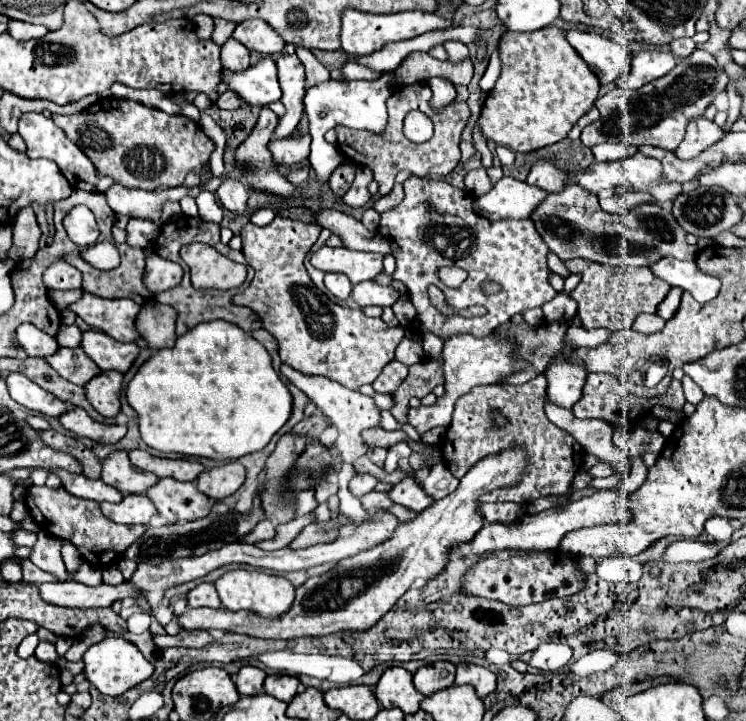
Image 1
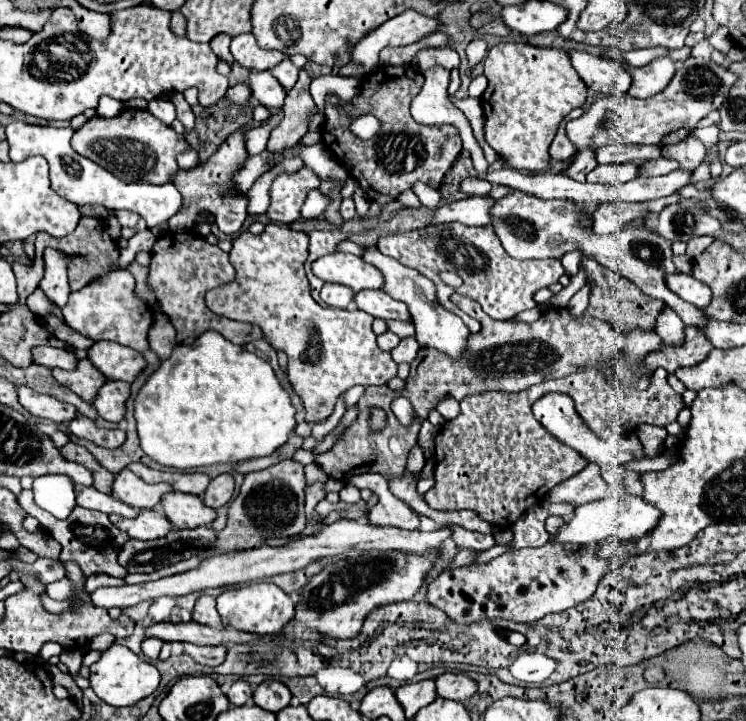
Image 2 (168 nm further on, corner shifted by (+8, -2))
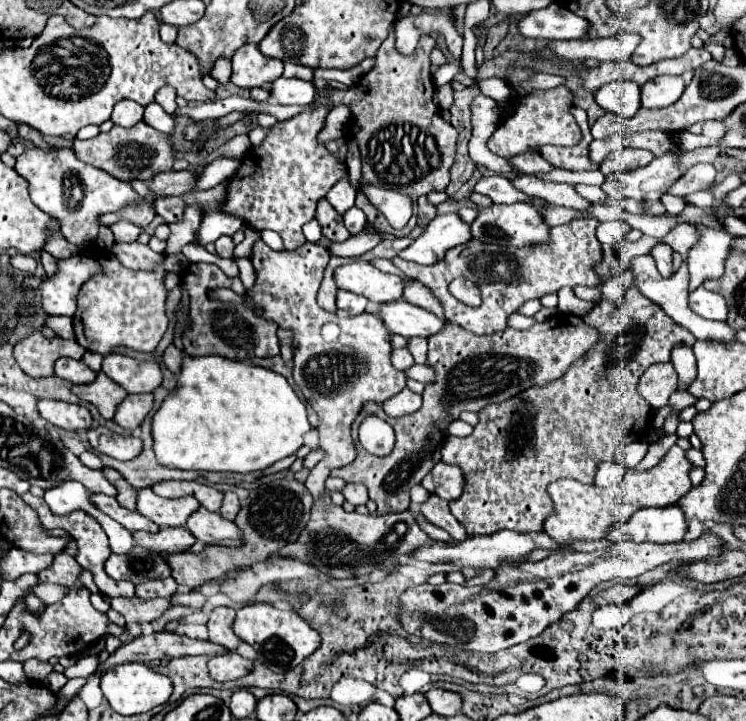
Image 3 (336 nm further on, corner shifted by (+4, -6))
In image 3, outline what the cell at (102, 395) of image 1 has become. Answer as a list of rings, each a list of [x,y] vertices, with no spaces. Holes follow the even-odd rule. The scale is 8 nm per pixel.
[[[143,393],[143,395],[129,395],[127,401],[123,401],[115,413],[115,421],[123,427],[123,429],[137,429],[143,419],[149,415],[149,411],[153,409],[153,395],[151,393]]]

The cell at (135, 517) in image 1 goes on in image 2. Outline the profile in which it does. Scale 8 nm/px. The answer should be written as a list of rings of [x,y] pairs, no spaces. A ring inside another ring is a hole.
[[[161,507],[159,509],[139,509],[135,519],[119,517],[119,515],[109,515],[109,519],[111,523],[115,523],[115,527],[125,531],[129,537],[143,539],[143,541],[165,537],[173,529],[173,525],[163,515]]]

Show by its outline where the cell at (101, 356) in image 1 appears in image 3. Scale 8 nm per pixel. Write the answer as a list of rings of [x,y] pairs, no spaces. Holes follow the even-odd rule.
[[[113,353],[103,359],[101,369],[109,379],[119,383],[127,393],[153,393],[161,381],[163,373],[155,361],[137,361],[133,357]]]

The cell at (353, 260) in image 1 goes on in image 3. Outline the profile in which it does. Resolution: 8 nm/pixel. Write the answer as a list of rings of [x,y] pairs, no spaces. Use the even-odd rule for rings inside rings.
[[[353,261],[335,271],[339,289],[367,297],[373,303],[393,303],[403,297],[403,279],[379,271],[367,261]]]

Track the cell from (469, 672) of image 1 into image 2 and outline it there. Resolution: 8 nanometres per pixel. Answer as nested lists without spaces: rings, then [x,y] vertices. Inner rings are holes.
[[[443,673],[437,679],[437,695],[453,701],[467,701],[477,693],[477,681],[463,673]]]

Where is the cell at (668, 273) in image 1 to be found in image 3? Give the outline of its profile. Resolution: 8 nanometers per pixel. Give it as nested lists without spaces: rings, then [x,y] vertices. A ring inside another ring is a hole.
[[[699,287],[697,291],[689,293],[689,307],[705,317],[715,321],[727,321],[727,305],[719,293],[711,293],[705,287]]]

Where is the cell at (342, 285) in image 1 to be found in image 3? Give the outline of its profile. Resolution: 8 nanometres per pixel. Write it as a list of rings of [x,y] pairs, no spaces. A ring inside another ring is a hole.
[[[339,291],[337,293],[337,307],[349,315],[361,315],[367,307],[367,299],[361,295],[355,295],[351,291]]]

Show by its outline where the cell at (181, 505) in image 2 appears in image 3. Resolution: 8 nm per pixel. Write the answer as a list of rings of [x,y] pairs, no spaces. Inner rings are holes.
[[[201,509],[195,511],[189,519],[187,519],[187,525],[185,525],[199,541],[207,543],[207,545],[213,545],[217,541],[223,541],[223,539],[237,539],[237,541],[243,541],[243,533],[239,531],[239,527],[233,523],[233,521],[227,521],[223,519],[219,513],[211,513],[207,509]]]

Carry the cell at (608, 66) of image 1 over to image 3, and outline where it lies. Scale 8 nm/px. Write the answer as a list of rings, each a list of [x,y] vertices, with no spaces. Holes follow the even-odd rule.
[[[615,81],[595,91],[595,101],[607,113],[615,113],[619,117],[633,117],[641,107],[639,93],[639,85],[631,81]]]

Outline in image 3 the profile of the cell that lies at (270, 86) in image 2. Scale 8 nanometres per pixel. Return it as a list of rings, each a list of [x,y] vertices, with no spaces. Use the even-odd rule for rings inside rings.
[[[281,77],[271,85],[271,101],[279,105],[311,105],[315,99],[315,87],[311,81]]]

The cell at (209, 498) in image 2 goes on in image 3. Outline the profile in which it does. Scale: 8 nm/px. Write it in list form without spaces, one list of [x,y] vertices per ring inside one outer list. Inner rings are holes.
[[[227,491],[227,493],[225,493],[225,499],[223,499],[221,515],[223,515],[225,519],[233,521],[233,519],[237,517],[239,509],[241,509],[241,505],[239,505],[239,499],[237,499],[237,495],[235,495],[235,493],[231,493],[231,491]]]

